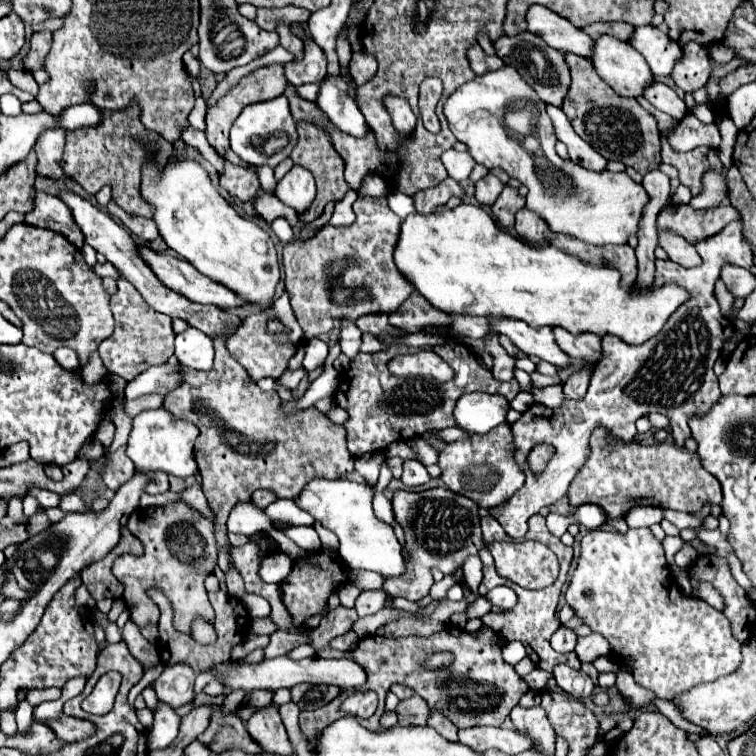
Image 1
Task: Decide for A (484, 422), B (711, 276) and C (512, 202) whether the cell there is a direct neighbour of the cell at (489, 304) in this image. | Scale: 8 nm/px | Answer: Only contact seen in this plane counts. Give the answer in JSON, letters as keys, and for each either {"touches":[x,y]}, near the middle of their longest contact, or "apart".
{"A":"apart","B":{"touches":[666,321]},"C":{"touches":[500,225]}}

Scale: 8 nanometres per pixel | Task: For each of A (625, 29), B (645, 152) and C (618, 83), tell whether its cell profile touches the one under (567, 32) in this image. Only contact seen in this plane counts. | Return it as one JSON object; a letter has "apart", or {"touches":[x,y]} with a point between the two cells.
{"A":{"touches":[587,34]},"B":{"touches":[578,55]},"C":{"touches":[592,49]}}

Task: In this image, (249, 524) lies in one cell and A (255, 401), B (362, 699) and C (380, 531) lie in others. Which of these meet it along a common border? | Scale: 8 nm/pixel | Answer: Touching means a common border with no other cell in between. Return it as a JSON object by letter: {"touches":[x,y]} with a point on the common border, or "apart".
{"A":{"touches":[232,509]},"B":"apart","C":"apart"}

